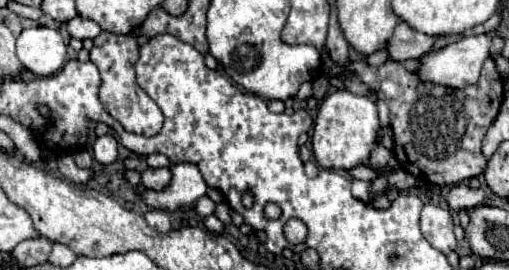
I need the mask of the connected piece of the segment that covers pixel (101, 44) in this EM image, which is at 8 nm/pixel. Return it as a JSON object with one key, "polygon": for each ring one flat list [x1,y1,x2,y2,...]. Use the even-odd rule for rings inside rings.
{"polygon":[[101,32,93,40,91,48,91,62,99,68,103,86,99,90,99,98,105,106,105,110,127,130,141,136,155,136,159,128,163,126,163,114,159,112,159,106,141,90,141,86,135,80,135,62,139,58,139,40,135,34,111,34],[133,60,133,66,131,66]]}

